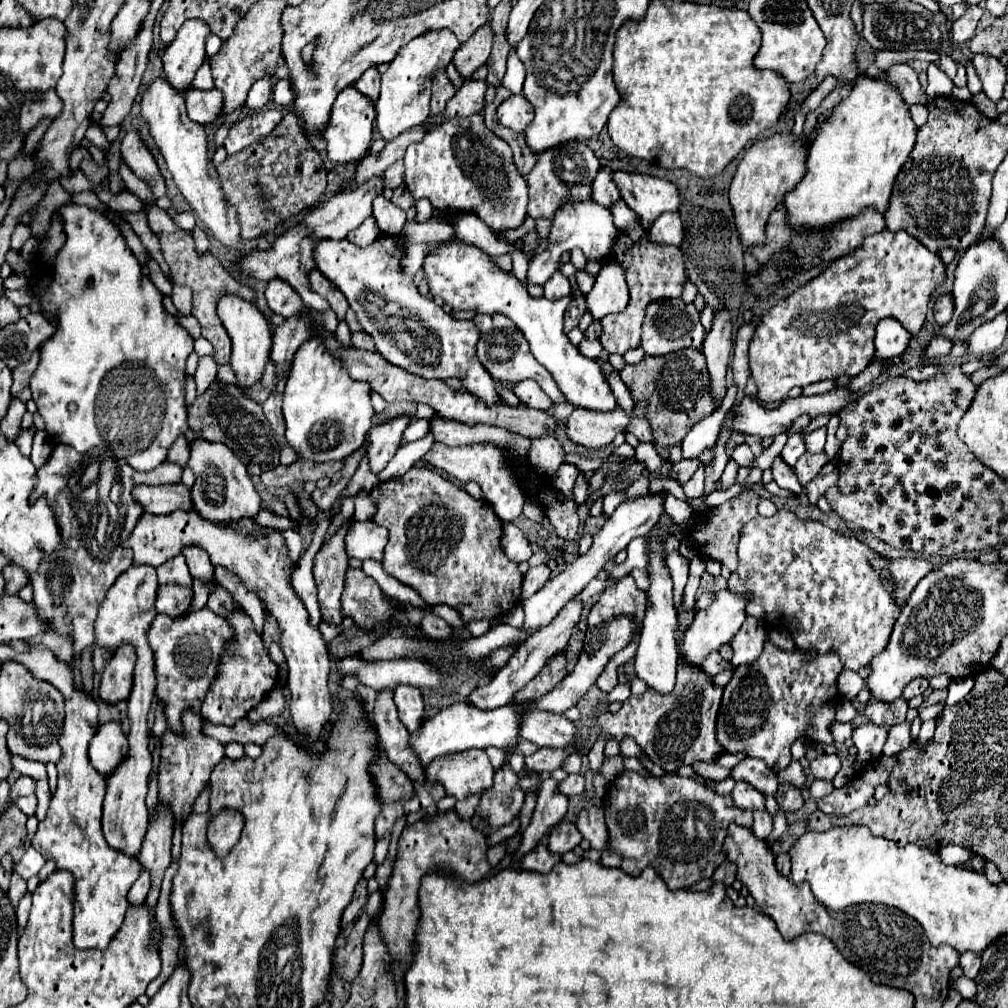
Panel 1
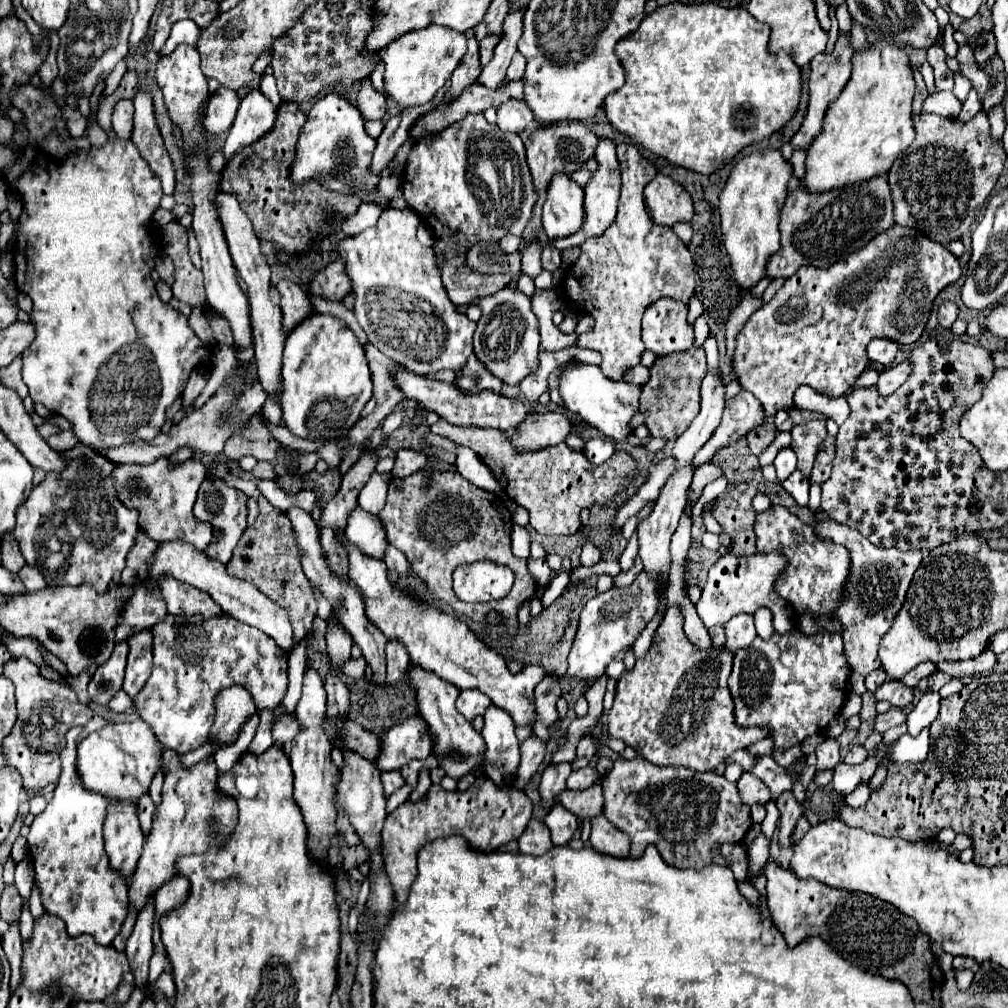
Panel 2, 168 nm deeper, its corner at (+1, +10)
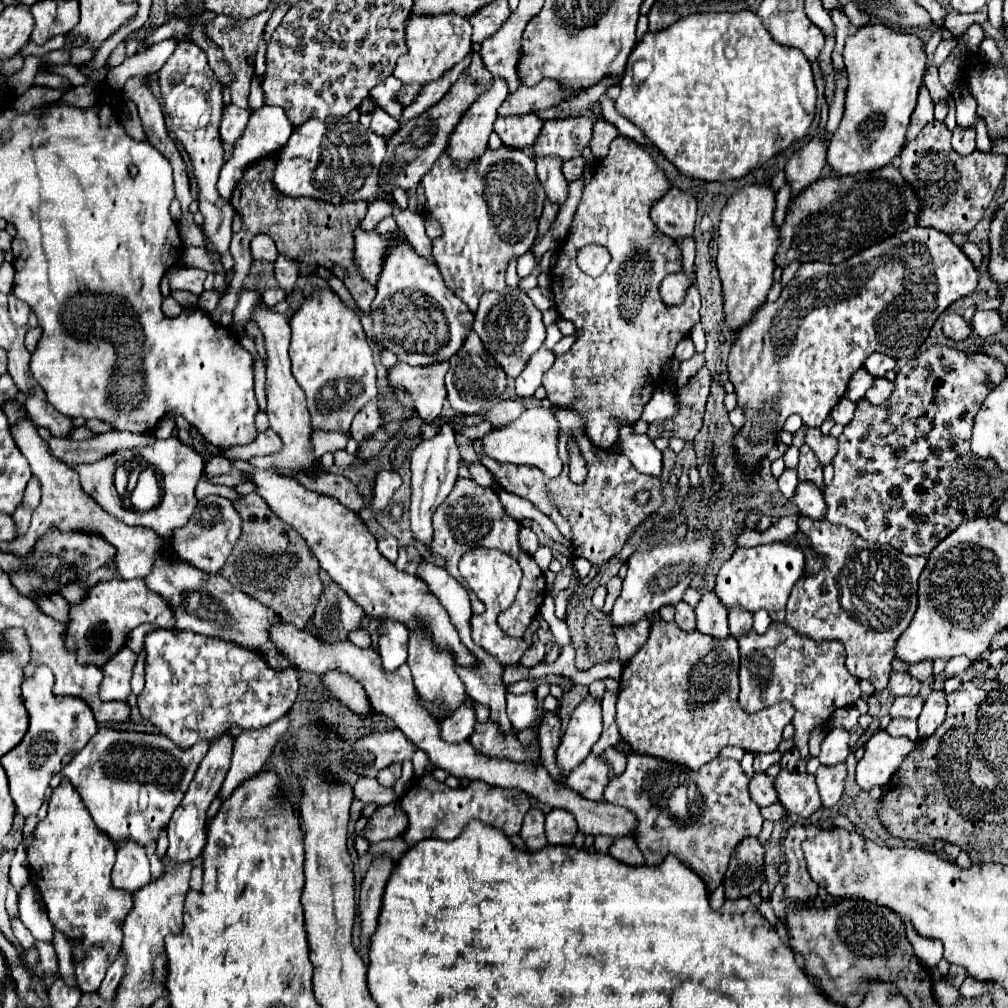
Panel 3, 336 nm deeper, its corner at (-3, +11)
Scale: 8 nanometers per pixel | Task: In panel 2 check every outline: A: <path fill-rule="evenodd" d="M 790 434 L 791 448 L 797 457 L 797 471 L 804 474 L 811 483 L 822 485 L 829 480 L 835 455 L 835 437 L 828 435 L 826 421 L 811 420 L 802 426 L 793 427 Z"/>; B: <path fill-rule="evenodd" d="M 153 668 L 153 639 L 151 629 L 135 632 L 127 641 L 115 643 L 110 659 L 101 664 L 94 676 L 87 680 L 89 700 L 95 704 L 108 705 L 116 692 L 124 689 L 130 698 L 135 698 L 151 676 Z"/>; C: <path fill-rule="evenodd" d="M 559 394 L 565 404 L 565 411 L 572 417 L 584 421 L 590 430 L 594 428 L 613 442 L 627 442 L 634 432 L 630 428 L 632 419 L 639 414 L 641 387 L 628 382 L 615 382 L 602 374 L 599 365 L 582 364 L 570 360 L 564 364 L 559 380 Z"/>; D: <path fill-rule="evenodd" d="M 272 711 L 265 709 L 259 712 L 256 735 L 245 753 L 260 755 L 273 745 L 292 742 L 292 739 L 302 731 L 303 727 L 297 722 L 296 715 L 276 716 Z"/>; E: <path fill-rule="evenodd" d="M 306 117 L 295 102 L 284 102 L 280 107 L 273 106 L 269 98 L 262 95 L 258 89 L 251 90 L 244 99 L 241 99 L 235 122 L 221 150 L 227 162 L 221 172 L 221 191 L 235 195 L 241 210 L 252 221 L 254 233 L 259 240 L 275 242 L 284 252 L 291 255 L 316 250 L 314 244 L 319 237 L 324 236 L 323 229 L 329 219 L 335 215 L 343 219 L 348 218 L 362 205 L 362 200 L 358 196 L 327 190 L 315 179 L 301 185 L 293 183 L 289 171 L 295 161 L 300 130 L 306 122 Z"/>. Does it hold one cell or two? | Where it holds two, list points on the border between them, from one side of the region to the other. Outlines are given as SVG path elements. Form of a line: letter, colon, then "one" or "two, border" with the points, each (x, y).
A: two, border (829, 435), (818, 447), (808, 478)
B: two, border (127, 641), (128, 652), (122, 681), (123, 688)
C: one
D: two, border (277, 716), (272, 721), (271, 727), (271, 734), (275, 744)
E: two, border (278, 107), (275, 121), (270, 129), (256, 141), (239, 150), (227, 163)

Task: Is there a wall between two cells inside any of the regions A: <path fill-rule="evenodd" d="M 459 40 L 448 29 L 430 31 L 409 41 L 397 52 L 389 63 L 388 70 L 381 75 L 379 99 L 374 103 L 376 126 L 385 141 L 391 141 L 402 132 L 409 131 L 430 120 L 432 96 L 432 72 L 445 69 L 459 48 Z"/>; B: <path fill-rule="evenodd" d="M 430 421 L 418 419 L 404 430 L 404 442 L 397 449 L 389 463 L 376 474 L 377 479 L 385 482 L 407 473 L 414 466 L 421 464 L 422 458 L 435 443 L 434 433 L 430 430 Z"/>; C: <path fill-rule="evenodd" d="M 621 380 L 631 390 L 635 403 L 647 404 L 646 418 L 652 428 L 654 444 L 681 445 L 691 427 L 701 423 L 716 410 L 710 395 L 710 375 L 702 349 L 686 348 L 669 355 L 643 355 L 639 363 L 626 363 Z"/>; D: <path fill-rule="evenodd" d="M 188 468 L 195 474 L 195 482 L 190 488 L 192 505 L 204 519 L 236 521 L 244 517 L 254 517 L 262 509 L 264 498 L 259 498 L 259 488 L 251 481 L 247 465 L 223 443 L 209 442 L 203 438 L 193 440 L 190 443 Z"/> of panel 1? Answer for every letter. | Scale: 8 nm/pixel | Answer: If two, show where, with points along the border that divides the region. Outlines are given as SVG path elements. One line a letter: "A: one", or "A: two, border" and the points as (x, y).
A: one
B: two, border (429, 429), (423, 437), (415, 441), (404, 442)
C: one
D: one

